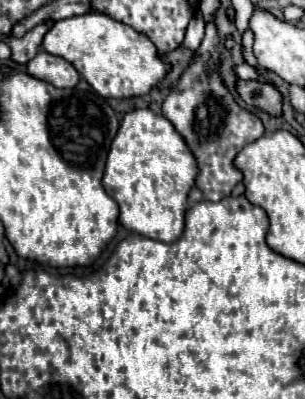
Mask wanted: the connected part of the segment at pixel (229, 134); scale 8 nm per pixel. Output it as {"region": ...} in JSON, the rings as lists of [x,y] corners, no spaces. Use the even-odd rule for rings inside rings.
{"region":[[[207,23],[203,43],[199,45],[195,59],[189,63],[177,89],[173,89],[167,99],[163,101],[163,117],[167,117],[173,127],[183,135],[189,149],[199,161],[199,175],[197,187],[203,191],[205,199],[221,201],[229,197],[231,189],[243,179],[237,169],[233,169],[233,157],[249,143],[263,135],[261,121],[251,115],[249,111],[241,109],[231,93],[221,85],[219,75],[215,73],[215,59],[217,59],[217,29],[213,23]]]}

